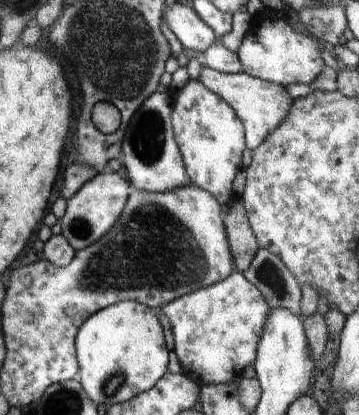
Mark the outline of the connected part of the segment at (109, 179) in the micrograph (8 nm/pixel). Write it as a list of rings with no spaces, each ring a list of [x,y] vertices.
[[[122,172],[96,173],[87,183],[67,200],[65,214],[59,219],[62,234],[75,248],[75,251],[85,249],[92,243],[99,241],[120,219],[121,211],[129,199],[132,189]]]

